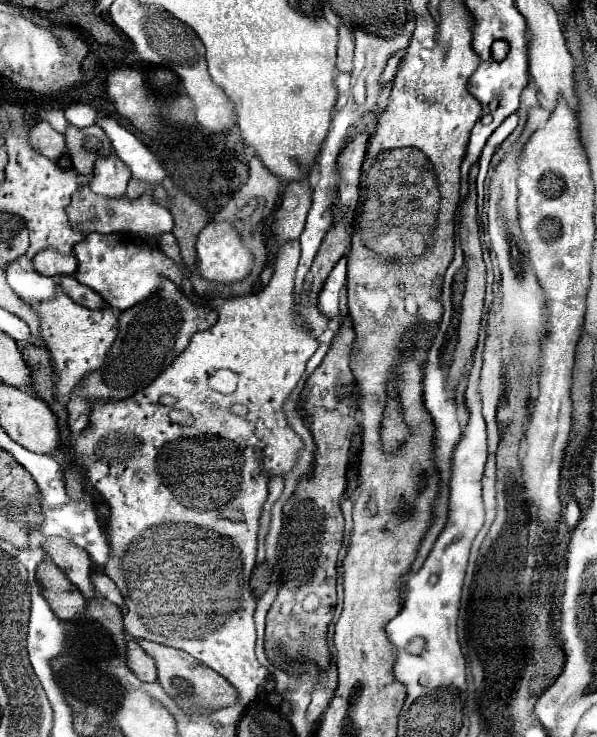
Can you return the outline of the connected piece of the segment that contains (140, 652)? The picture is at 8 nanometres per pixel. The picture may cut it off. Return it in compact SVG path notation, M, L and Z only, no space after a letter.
M138 639L128 641L128 667L136 673L140 681L156 681L156 663L154 659L138 645Z

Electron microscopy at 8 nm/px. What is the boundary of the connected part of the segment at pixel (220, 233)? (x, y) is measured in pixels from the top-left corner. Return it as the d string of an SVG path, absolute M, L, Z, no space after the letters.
M222 221L222 223L208 223L204 231L200 233L200 239L196 241L196 251L198 251L198 265L196 265L196 274L200 277L206 277L210 281L220 281L220 283L232 283L244 279L254 263L252 253L244 247L240 235L236 229Z

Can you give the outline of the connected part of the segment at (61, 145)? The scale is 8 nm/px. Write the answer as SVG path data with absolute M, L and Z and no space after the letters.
M38 121L30 129L30 145L48 159L58 159L66 151L64 135L54 131L46 121Z

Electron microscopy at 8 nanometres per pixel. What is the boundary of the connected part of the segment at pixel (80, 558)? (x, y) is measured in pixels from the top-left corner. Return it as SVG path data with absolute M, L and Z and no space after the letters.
M48 539L44 547L48 547L48 555L52 563L56 563L68 575L68 579L72 579L76 587L80 587L86 599L96 597L94 585L90 581L90 575L94 573L94 565L84 549L72 543L64 543L64 539Z

